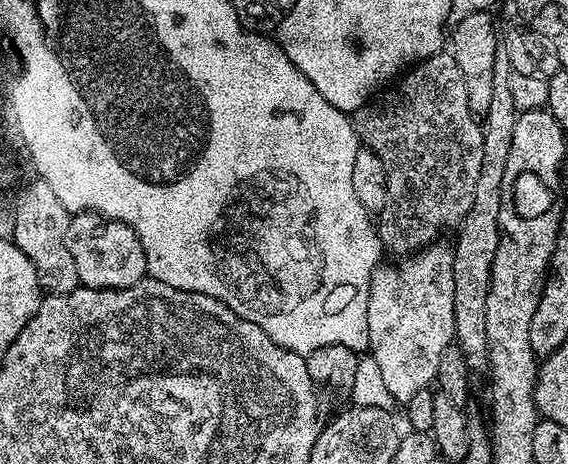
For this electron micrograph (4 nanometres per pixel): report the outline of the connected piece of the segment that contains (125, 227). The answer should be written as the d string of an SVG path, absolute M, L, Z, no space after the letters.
M93 211L72 214L67 244L73 261L77 261L77 277L82 286L116 291L137 285L147 275L143 246L128 223L100 222Z

